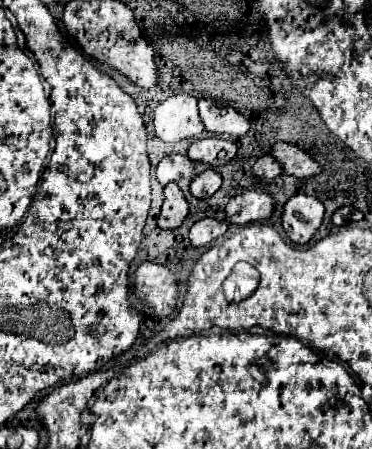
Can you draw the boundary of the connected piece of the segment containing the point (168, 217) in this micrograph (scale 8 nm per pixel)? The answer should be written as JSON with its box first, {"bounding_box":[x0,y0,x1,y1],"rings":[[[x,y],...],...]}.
{"bounding_box":[158,183,188,229],"rings":[[[170,183],[164,189],[164,205],[158,217],[158,227],[160,229],[180,229],[182,221],[188,215],[188,201],[184,199],[180,187],[176,183]]]}

